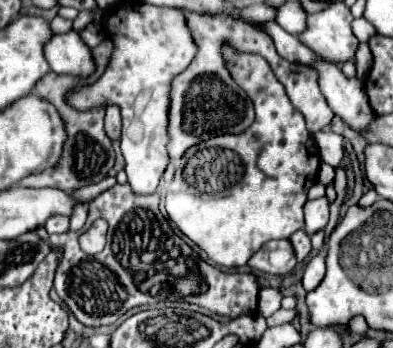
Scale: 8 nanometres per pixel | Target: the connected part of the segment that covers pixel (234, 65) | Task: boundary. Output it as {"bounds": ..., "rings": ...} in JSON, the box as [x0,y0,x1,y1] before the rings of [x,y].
{"bounds":[166,44,320,268],"rings":[[[224,44],[222,46],[222,56],[224,56],[224,62],[228,66],[228,72],[232,74],[234,82],[248,94],[248,98],[252,98],[254,102],[254,108],[256,108],[256,120],[254,124],[244,130],[242,134],[236,134],[236,136],[216,136],[216,138],[210,138],[208,142],[200,142],[196,146],[192,146],[180,160],[178,168],[176,168],[176,174],[174,174],[174,180],[170,184],[170,192],[166,194],[166,212],[168,212],[168,218],[194,242],[198,244],[208,256],[212,262],[216,262],[218,266],[226,266],[226,268],[236,268],[236,266],[246,266],[246,262],[250,260],[250,256],[254,252],[258,252],[262,248],[262,244],[266,244],[268,240],[280,240],[280,238],[288,238],[290,234],[294,234],[296,230],[300,230],[304,226],[304,214],[302,214],[302,208],[306,204],[306,190],[316,182],[318,178],[318,170],[320,170],[320,152],[316,150],[316,142],[314,142],[314,136],[308,132],[306,128],[306,120],[304,116],[290,104],[288,96],[286,96],[286,90],[284,86],[278,82],[278,78],[272,74],[272,68],[268,66],[268,62],[258,56],[258,54],[248,54],[248,52],[238,52],[234,50],[230,44]]]}

